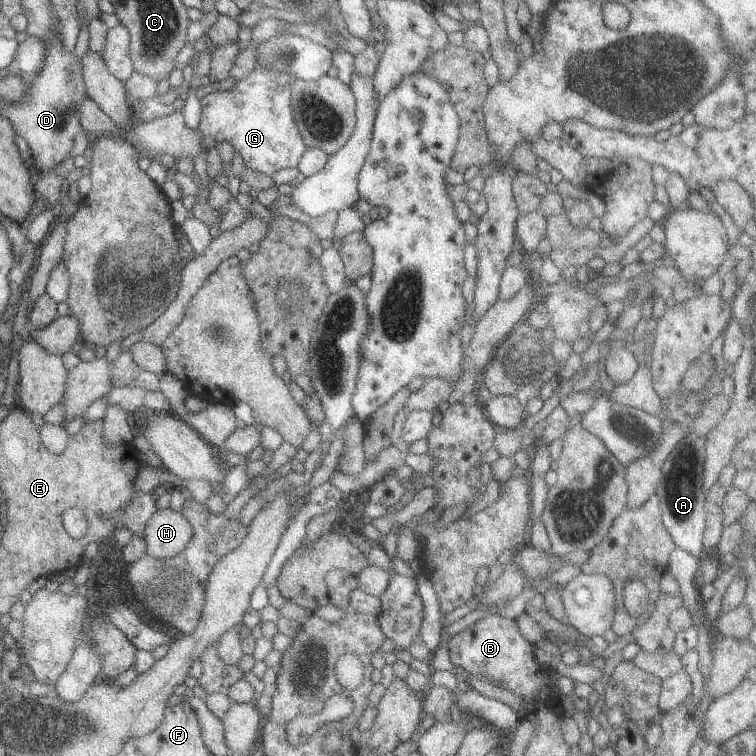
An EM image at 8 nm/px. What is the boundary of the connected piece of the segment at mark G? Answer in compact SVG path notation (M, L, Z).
M256 64L250 73L235 81L230 90L216 90L200 98L200 119L196 130L201 136L213 136L216 144L229 142L233 150L241 156L247 169L271 176L279 169L295 167L301 155L306 151L306 146L303 144L302 136L291 114L289 85L293 79L295 78L287 73L267 70Z

